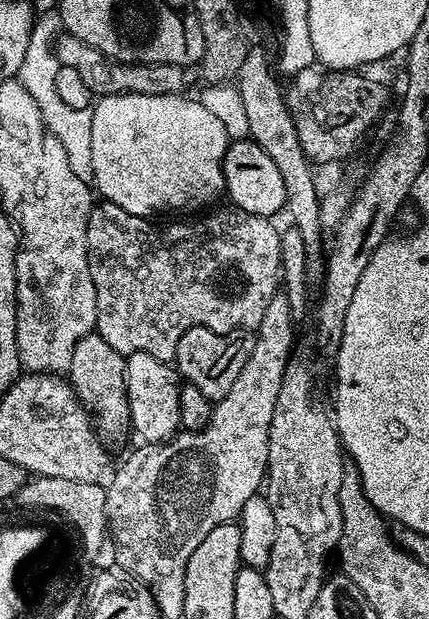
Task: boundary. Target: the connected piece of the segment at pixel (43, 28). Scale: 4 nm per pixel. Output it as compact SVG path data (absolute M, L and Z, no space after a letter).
M43 22L34 27L31 32L31 43L25 52L25 60L21 60L21 68L17 75L17 80L33 96L37 102L37 108L43 117L43 123L47 125L47 130L57 140L61 140L61 148L65 148L65 156L69 156L69 168L81 180L91 182L93 176L93 120L90 109L78 110L69 108L69 104L64 104L61 96L57 96L57 84L55 77L59 71L59 60L55 57L53 49L53 39L57 30L54 30L49 23Z

